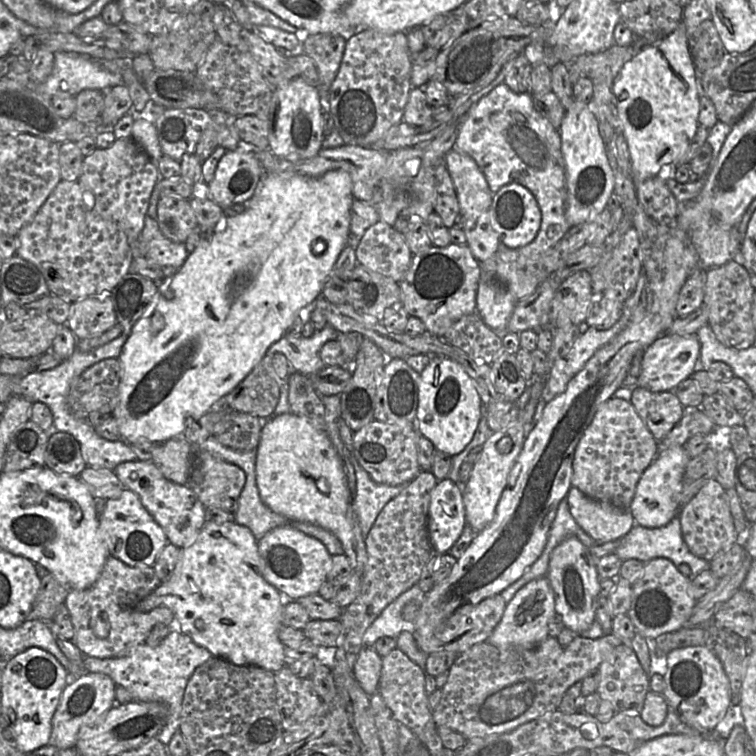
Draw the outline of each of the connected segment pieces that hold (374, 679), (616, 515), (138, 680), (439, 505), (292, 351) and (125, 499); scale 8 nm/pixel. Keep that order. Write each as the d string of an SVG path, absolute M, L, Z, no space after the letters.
M363 647L353 665L353 676L369 696L378 691L382 658L373 647Z
M576 487L569 489L566 498L570 513L577 524L596 542L619 541L636 524L629 509L592 499Z
M173 627L169 635L157 646L139 644L125 656L113 658L96 658L84 656L83 667L86 672L103 673L116 685L124 687L133 701L159 702L168 707L168 718L157 738L167 746L173 735L180 728L180 714L184 691L193 672L210 660L213 655L197 645L190 636Z
M449 478L438 481L430 494L428 534L437 555L447 554L466 523L462 492Z
M327 322L320 331L315 331L311 337L292 335L289 331L277 342L272 344L265 355L275 353L285 355L293 371L304 375L312 375L326 366L320 358L322 346L330 340L336 340L339 332Z
M124 489L117 498L106 499L105 508L99 516L99 534L110 555L132 567L152 567L168 542L163 529L143 506L138 495L129 489Z

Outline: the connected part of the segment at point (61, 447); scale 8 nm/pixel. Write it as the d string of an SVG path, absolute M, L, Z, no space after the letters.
M58 431L49 436L45 466L57 474L78 477L87 465L76 438L67 432Z

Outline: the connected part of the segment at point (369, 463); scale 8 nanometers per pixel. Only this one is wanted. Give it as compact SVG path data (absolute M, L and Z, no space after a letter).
M373 420L353 433L354 456L374 482L391 486L408 484L421 471L417 448L421 435L415 431L414 423L410 421L384 423Z

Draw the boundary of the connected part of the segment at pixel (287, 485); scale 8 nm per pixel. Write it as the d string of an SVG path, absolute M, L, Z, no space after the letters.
M288 412L264 420L256 450L256 483L262 502L273 512L288 519L311 523L332 532L341 542L353 573L362 577L367 561L365 538L352 511L341 458L327 433L315 427L306 417Z

